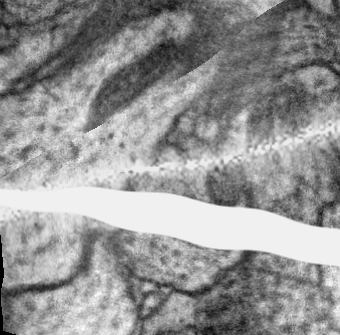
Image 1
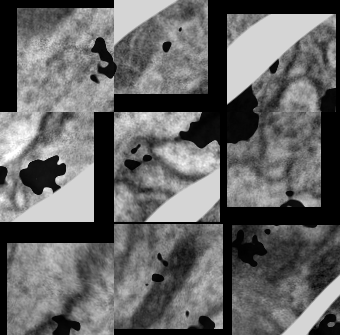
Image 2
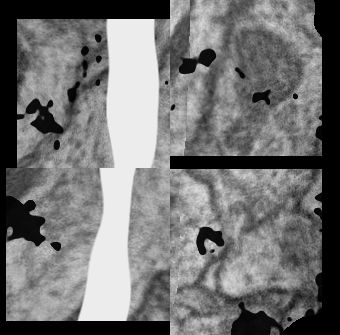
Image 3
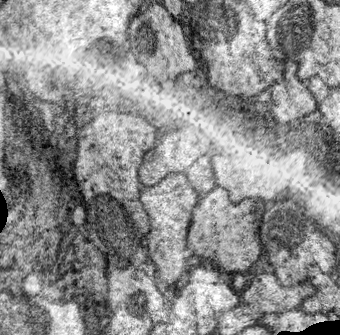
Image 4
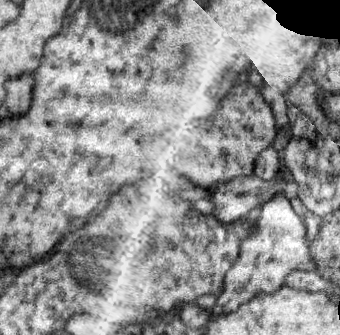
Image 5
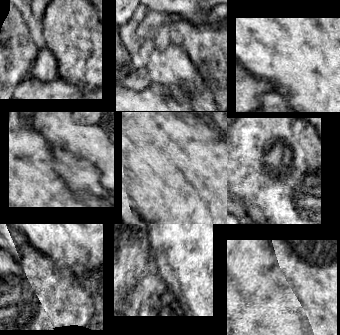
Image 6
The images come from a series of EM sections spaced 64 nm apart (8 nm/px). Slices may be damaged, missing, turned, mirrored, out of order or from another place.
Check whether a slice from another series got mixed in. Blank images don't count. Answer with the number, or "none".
4

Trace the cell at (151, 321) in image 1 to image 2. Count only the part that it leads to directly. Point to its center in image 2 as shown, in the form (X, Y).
(297, 101)

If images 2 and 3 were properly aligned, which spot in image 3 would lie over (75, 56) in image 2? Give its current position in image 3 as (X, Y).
(52, 212)

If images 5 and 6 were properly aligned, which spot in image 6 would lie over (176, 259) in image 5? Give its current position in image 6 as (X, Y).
(243, 174)

